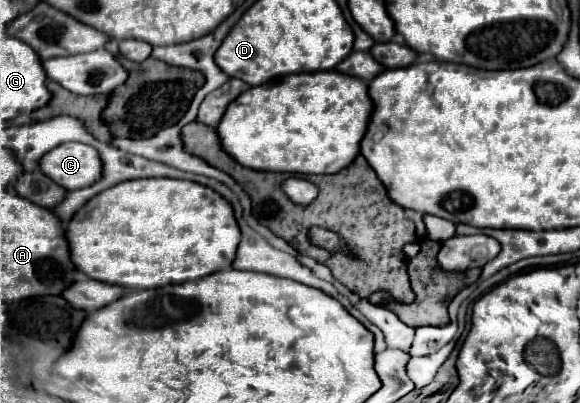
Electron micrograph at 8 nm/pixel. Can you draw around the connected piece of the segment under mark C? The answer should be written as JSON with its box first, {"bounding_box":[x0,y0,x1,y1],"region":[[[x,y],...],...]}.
{"bounding_box":[39,142,101,190],"region":[[[65,142],[43,154],[39,168],[57,186],[65,190],[79,190],[93,184],[101,176],[101,160],[93,148],[77,142]]]}

